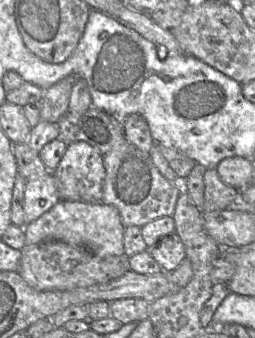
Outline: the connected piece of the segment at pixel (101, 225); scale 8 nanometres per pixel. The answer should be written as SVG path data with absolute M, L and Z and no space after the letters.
M60 200L34 222L24 226L26 244L38 244L46 240L58 240L82 247L99 257L120 256L124 252L124 230L116 207L99 203Z

